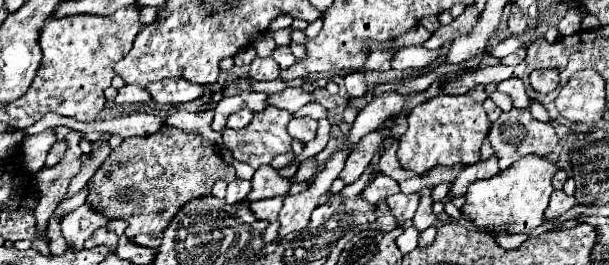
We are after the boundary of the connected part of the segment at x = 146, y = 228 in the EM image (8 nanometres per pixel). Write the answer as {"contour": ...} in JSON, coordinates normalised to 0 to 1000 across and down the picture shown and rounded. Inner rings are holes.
{"contour":[[[268,475],[258,506],[248,513],[212,513],[199,536],[199,551],[192,551],[182,589],[172,604],[172,619],[156,649],[153,679],[146,687],[146,747],[143,762],[153,762],[153,777],[159,777],[159,792],[172,792],[172,808],[179,808],[182,830],[199,823],[212,838],[212,860],[205,868],[205,883],[212,891],[215,913],[222,913],[225,928],[241,928],[241,936],[258,936],[264,921],[264,891],[268,868],[281,845],[281,830],[287,823],[287,808],[310,762],[320,747],[333,747],[346,732],[346,709],[356,679],[386,679],[386,634],[379,619],[373,619],[356,558],[343,536],[337,536],[330,513],[323,506],[307,506],[294,483],[284,475]]]}

